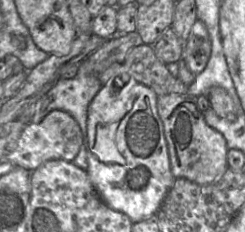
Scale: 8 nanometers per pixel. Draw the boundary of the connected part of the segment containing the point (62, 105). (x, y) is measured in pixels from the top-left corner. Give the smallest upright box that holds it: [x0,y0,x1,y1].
[31,65,102,171]

